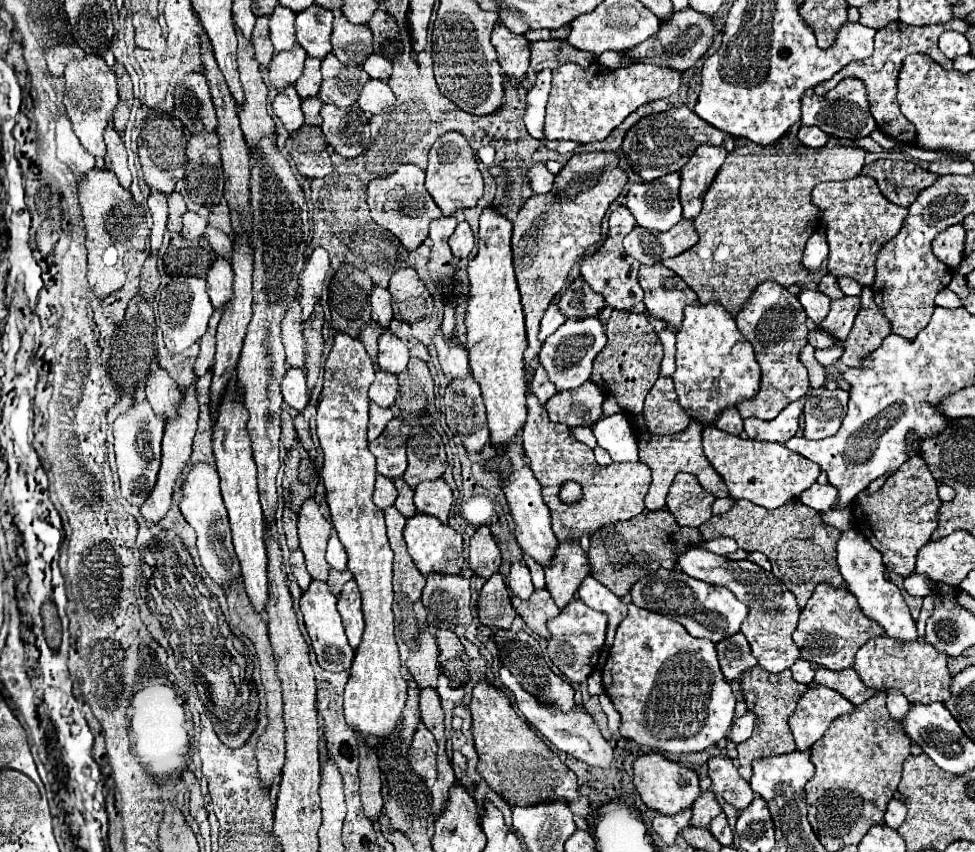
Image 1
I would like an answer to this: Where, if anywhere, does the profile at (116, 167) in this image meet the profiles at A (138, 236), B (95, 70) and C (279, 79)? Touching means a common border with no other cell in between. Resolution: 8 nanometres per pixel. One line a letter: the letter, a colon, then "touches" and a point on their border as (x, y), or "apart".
A: touches (115, 177)
B: touches (104, 140)
C: apart

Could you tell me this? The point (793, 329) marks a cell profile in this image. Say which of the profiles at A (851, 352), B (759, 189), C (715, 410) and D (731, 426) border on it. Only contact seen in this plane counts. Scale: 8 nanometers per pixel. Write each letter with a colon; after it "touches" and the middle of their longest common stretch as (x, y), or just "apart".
A: apart
B: touches (756, 288)
C: touches (755, 359)
D: touches (739, 413)

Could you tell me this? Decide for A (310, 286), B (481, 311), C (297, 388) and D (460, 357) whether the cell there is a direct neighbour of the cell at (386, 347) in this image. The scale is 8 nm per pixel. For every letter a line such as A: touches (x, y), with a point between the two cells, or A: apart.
A: apart
B: apart
C: apart
D: apart

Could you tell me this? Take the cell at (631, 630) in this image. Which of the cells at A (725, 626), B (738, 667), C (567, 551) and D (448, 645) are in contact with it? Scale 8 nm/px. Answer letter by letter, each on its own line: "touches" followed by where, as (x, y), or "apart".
A: touches (673, 619)
B: touches (719, 664)
C: apart
D: apart

